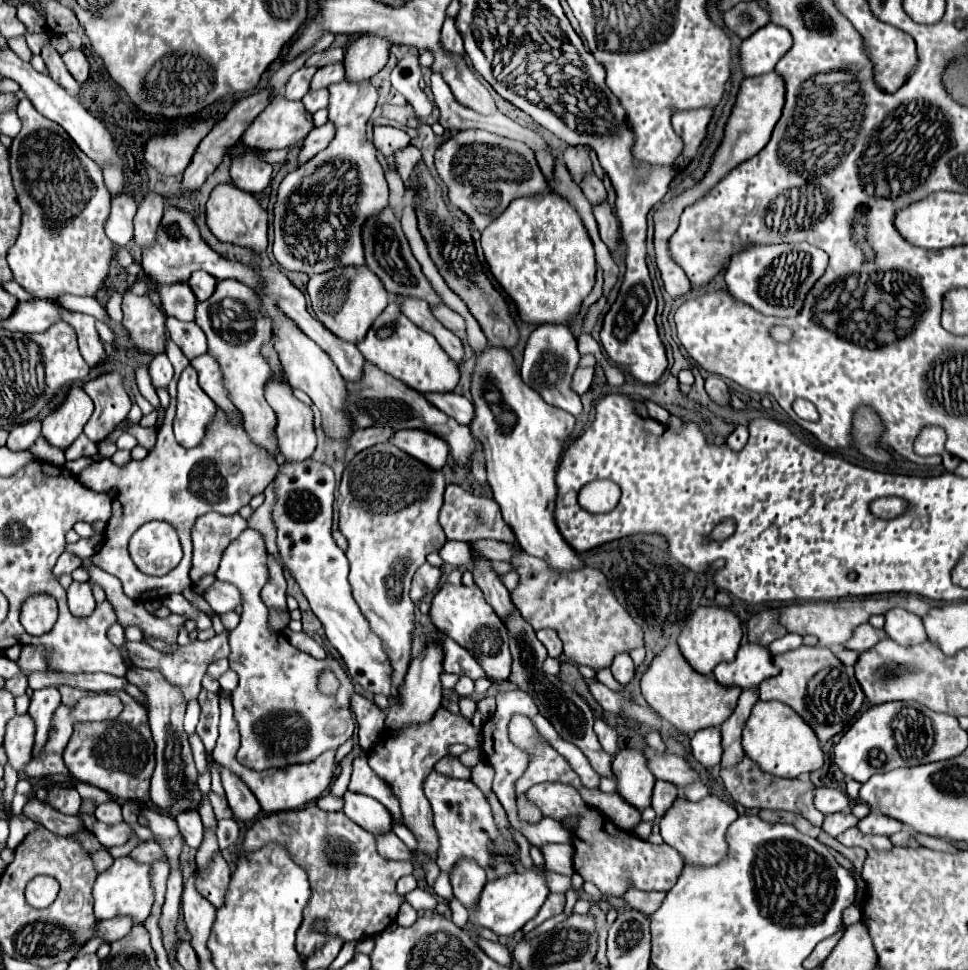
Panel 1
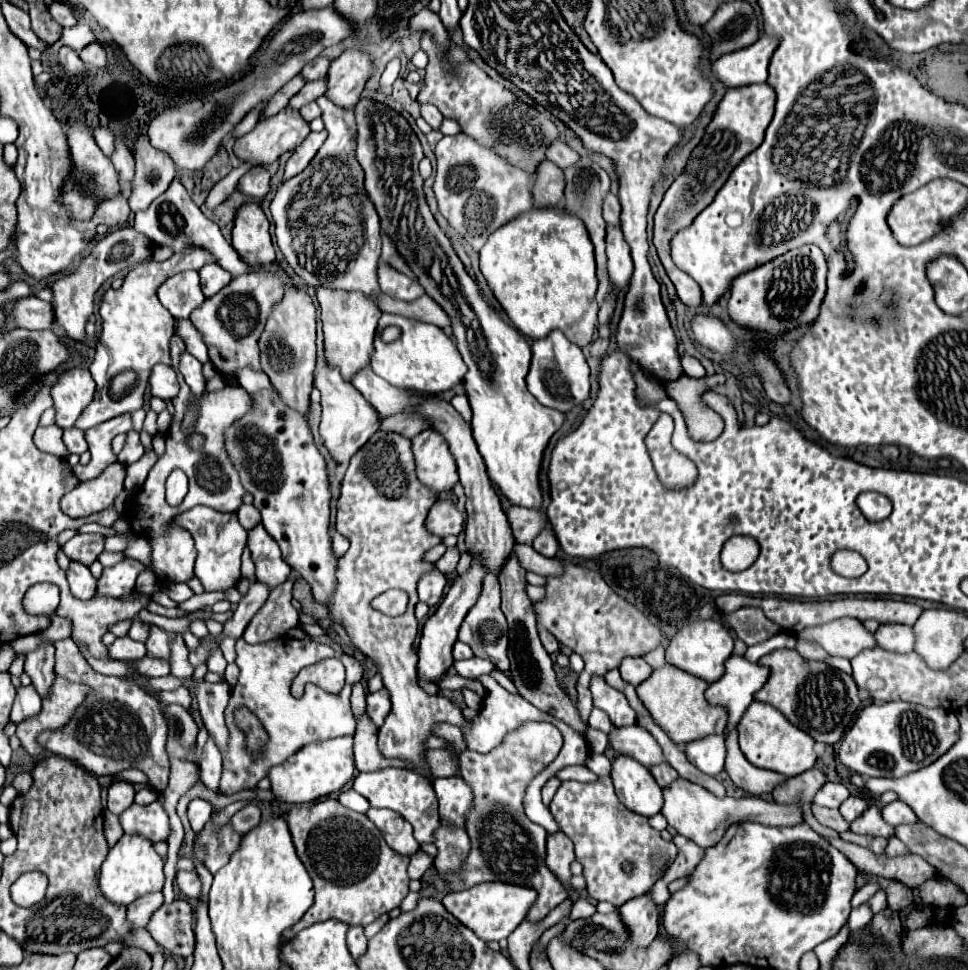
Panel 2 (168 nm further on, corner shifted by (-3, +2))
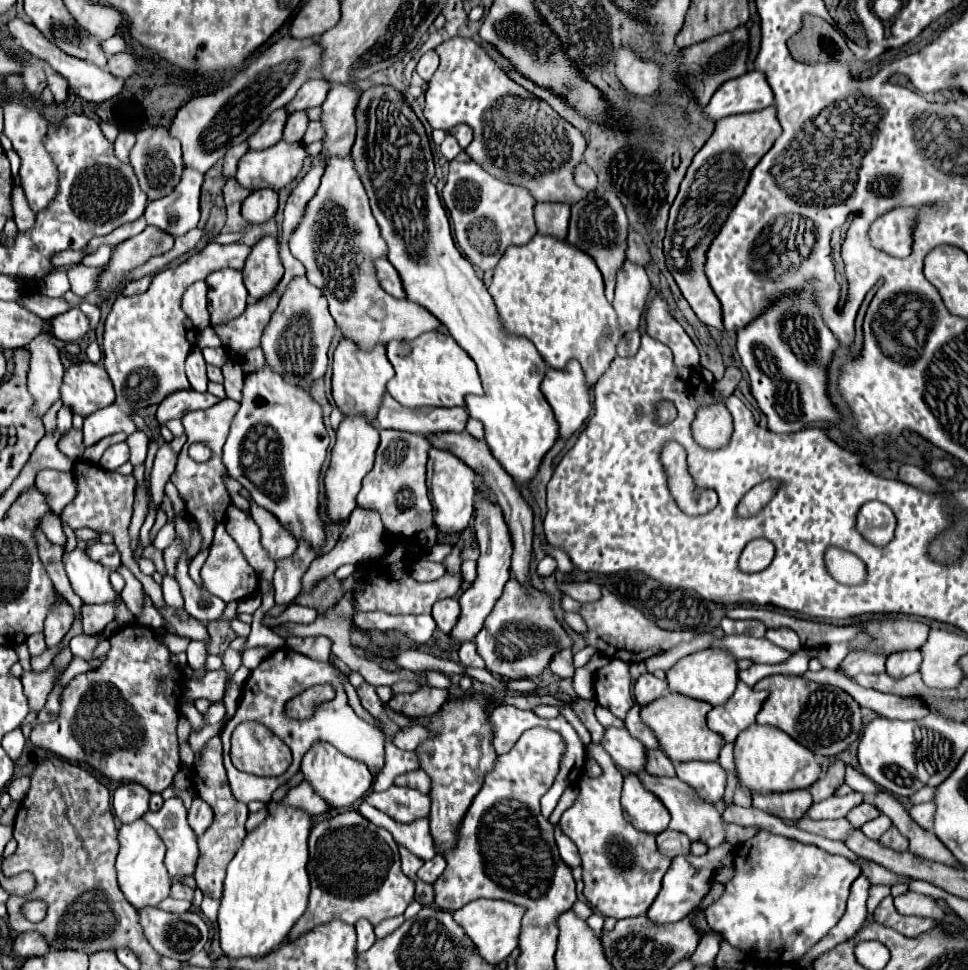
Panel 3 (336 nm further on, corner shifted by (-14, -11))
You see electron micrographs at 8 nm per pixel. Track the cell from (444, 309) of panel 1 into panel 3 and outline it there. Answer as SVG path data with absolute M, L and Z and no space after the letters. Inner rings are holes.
M350 156L332 158L328 162L320 190L316 198L308 202L308 210L290 238L290 252L304 264L306 278L314 286L320 286L320 290L324 290L324 296L328 298L330 304L330 314L336 320L336 326L340 328L342 336L356 342L356 346L360 346L362 350L370 350L378 344L388 344L390 340L414 340L416 336L436 330L440 326L440 322L436 322L436 318L432 318L428 310L408 300L392 298L376 282L376 272L372 270L372 262L378 256L386 256L386 242L380 236L380 228L368 206L366 190L352 166Z

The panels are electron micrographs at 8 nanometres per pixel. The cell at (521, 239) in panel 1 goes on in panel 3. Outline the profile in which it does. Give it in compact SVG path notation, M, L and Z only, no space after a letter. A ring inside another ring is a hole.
M536 234L528 244L512 246L504 252L498 266L494 268L494 278L488 290L496 304L502 328L508 334L528 338L550 368L562 370L570 360L578 360L584 376L588 378L586 384L594 388L594 384L614 360L616 346L624 338L624 332L618 328L612 304L604 298L604 282L600 278L600 270L596 270L596 264L592 258L588 258L588 254L568 246L558 238Z

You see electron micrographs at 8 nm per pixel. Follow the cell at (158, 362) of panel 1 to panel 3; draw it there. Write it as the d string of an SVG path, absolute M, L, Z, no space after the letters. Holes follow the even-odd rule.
M180 390L180 392L174 392L160 402L160 406L156 410L156 420L160 426L164 426L168 420L182 418L184 412L204 410L204 408L214 406L216 402L218 402L218 398L214 398L208 392L200 394L196 390Z

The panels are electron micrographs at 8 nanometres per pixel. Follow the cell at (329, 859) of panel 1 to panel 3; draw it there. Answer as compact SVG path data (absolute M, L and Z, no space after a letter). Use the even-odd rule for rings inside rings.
M358 810L340 812L334 818L326 818L318 822L310 832L310 860L308 860L308 876L310 876L310 898L306 914L292 926L288 940L296 940L302 932L308 932L312 926L318 926L328 920L342 920L346 924L356 924L358 918L368 918L374 926L386 918L404 914L406 906L414 900L414 882L404 876L400 870L400 854L396 842L386 830L372 826Z

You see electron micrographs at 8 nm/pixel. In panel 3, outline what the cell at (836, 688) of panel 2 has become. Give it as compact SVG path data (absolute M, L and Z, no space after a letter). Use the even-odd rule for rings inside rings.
M766 676L760 680L754 690L766 690L768 698L758 714L758 724L776 726L778 730L786 732L798 744L806 746L814 754L820 756L836 756L846 750L862 730L862 714L860 706L854 702L850 694L836 686L816 684L802 676Z

